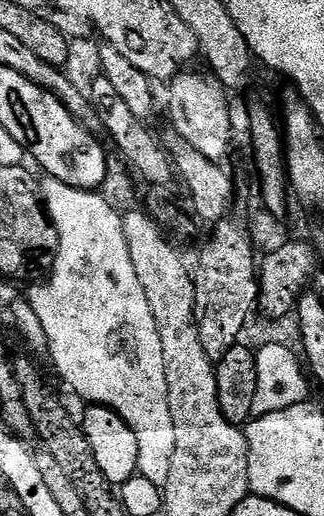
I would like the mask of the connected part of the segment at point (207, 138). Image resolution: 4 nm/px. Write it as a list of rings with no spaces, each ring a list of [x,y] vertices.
[[[182,70],[174,79],[168,80],[169,96],[165,103],[169,106],[169,119],[172,130],[187,141],[187,145],[203,157],[214,161],[221,158],[229,151],[229,142],[233,139],[233,119],[229,116],[229,103],[225,100],[227,88],[217,80],[208,70],[193,71]]]

